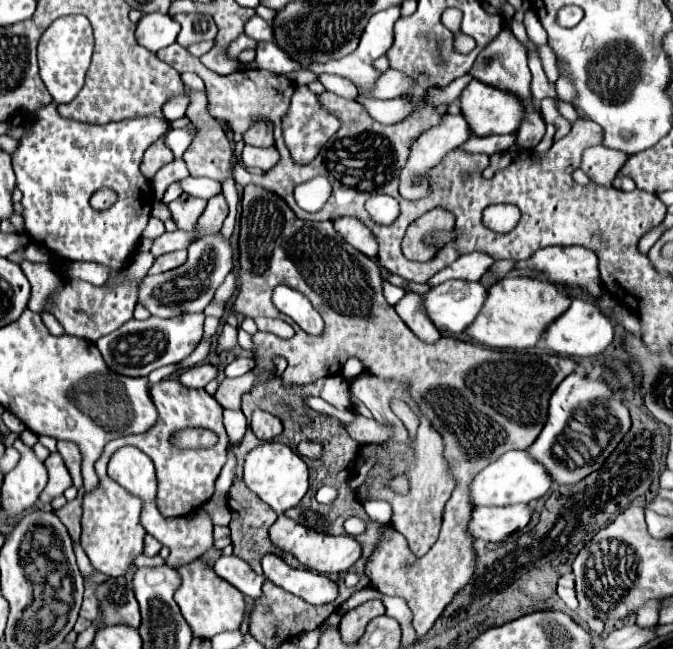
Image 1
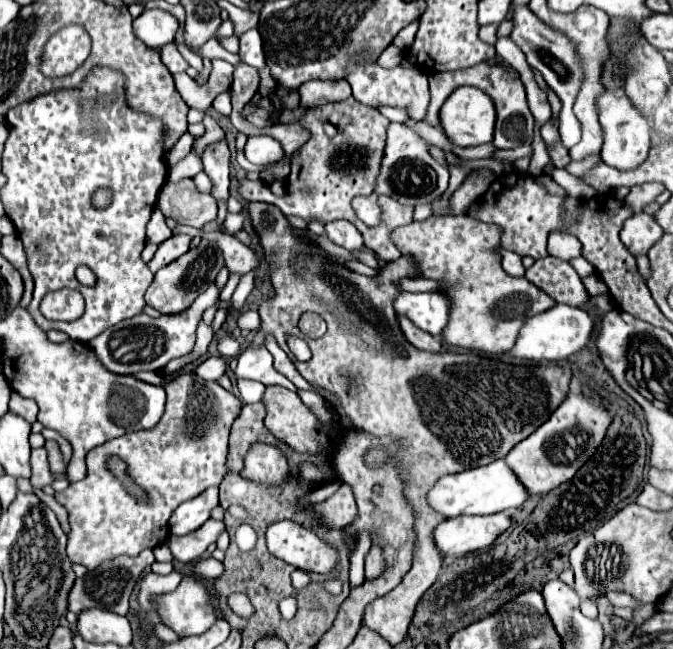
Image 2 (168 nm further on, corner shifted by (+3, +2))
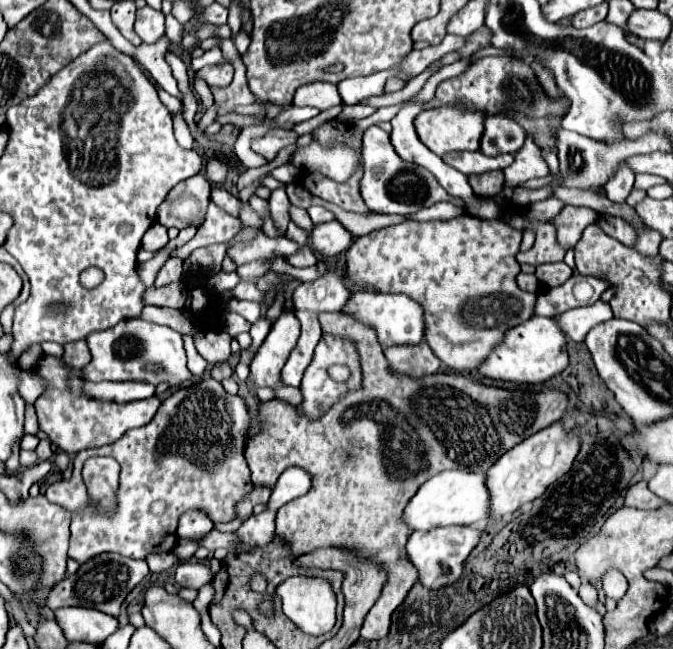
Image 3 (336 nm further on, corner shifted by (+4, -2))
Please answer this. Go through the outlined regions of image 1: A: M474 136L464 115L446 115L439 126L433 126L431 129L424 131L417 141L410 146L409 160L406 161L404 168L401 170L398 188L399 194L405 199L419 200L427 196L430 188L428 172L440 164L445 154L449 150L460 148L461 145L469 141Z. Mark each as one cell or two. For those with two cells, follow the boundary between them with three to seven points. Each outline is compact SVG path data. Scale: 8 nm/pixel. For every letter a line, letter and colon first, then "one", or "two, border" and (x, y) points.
A: one

